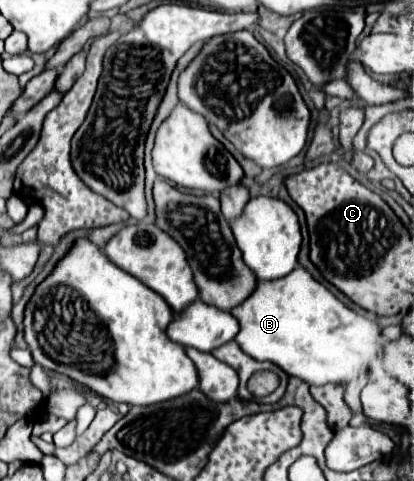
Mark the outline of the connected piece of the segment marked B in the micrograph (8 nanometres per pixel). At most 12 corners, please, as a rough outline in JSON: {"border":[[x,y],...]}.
{"border":[[302,266],[230,312],[248,356],[348,384],[380,326]]}

